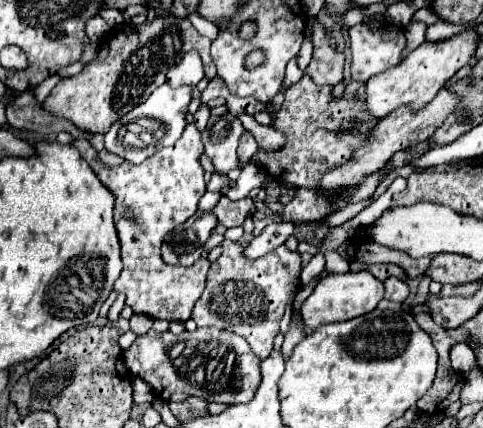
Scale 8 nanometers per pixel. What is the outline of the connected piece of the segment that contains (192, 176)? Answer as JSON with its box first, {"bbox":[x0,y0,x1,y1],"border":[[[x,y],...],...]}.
{"bbox":[73,123,211,323],"border":[[[189,123],[183,131],[183,137],[173,147],[161,149],[141,165],[125,161],[125,165],[119,165],[115,169],[103,165],[97,159],[97,151],[91,147],[89,141],[77,139],[73,141],[73,145],[79,149],[81,157],[97,175],[105,177],[103,171],[117,171],[117,187],[111,191],[117,197],[115,227],[121,241],[123,271],[115,281],[115,291],[127,295],[127,305],[133,309],[133,313],[185,323],[191,317],[195,301],[203,293],[203,283],[211,263],[209,259],[199,259],[191,267],[165,265],[161,261],[161,243],[171,229],[175,229],[195,213],[197,203],[205,193],[203,167],[199,165],[199,155],[203,153],[201,133],[195,129],[193,123]]]}

